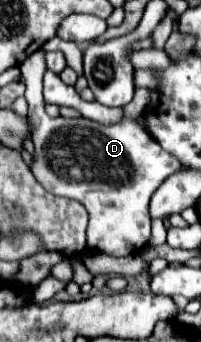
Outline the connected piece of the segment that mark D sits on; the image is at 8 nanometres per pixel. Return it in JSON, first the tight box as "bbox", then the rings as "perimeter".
{"bbox":[19,51,181,257],"perimeter":[[[35,51],[35,55],[27,57],[19,69],[27,85],[27,119],[31,123],[35,145],[31,171],[35,179],[49,193],[83,203],[89,213],[87,247],[91,251],[101,251],[113,257],[139,253],[151,236],[151,195],[169,175],[181,169],[181,163],[171,153],[163,151],[159,143],[137,123],[149,103],[149,89],[137,89],[133,101],[123,107],[123,119],[103,127],[85,117],[65,119],[47,115],[41,97],[41,81],[45,73],[43,51]]]}

